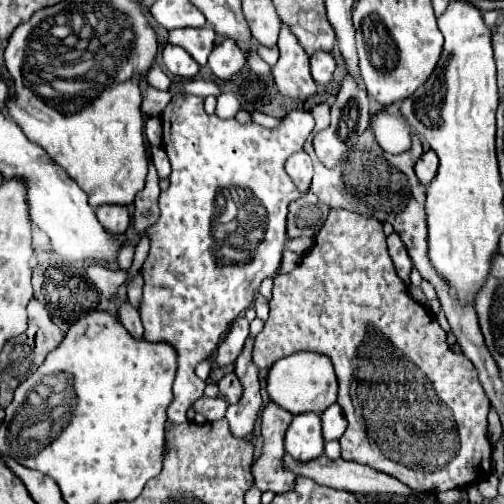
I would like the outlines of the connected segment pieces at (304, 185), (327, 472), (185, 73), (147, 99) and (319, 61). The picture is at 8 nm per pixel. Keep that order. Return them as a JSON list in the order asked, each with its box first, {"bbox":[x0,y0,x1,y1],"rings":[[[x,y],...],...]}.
[{"bbox":[286,151,312,193],"rings":[[[304,151],[290,155],[286,161],[286,173],[292,177],[298,191],[306,193],[310,189],[310,181],[312,181],[312,159]]]},{"bbox":[284,453,412,497],"rings":[[[284,453],[284,467],[288,471],[292,471],[294,475],[300,477],[308,477],[320,485],[326,487],[334,487],[334,489],[344,489],[350,493],[358,493],[358,495],[376,495],[376,493],[396,493],[402,497],[412,497],[412,489],[408,489],[404,483],[400,483],[398,479],[392,479],[390,475],[382,475],[380,471],[368,467],[368,465],[360,465],[354,461],[344,461],[342,457],[332,461],[326,455],[320,455],[308,463],[296,463],[296,459],[292,459],[288,453]]]},{"bbox":[164,43,200,79],"rings":[[[170,43],[164,47],[164,65],[168,73],[172,73],[174,77],[182,77],[182,79],[194,79],[200,69],[200,65],[188,55],[188,51]]]},{"bbox":[142,81,172,117],"rings":[[[146,81],[142,83],[144,89],[144,103],[142,103],[142,111],[150,117],[158,117],[162,115],[164,107],[172,101],[172,93],[168,91],[158,91],[154,87],[150,87]]]},{"bbox":[310,51,336,85],"rings":[[[316,51],[310,57],[310,71],[312,71],[312,77],[318,85],[328,85],[330,79],[332,79],[334,69],[336,69],[336,61],[334,61],[332,53]]]}]

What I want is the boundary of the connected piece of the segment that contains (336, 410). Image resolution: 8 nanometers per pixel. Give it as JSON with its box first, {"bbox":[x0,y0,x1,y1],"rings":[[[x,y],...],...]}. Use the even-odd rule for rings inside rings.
{"bbox":[322,403,346,441],"rings":[[[338,403],[330,405],[322,415],[322,433],[324,433],[324,439],[326,441],[332,441],[332,439],[340,439],[342,433],[346,431],[346,419],[344,419],[344,411]]]}

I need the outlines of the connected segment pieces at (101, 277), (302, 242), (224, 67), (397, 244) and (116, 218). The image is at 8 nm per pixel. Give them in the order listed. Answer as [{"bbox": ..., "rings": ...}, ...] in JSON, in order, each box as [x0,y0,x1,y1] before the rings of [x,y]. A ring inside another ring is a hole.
[{"bbox":[88,265,126,299],"rings":[[[90,265],[88,277],[92,279],[92,283],[98,287],[98,291],[106,299],[112,299],[112,295],[118,291],[118,287],[126,281],[126,271],[110,271],[104,265]]]},{"bbox":[286,237,314,255],"rings":[[[296,237],[296,239],[290,239],[286,247],[288,247],[290,251],[298,253],[298,255],[304,255],[304,253],[312,247],[312,243],[314,243],[314,241],[308,239],[308,237]]]},{"bbox":[208,39,246,81],"rings":[[[222,39],[214,47],[208,59],[212,73],[222,81],[232,81],[232,77],[244,67],[244,63],[246,63],[246,55],[242,53],[242,49],[234,39]]]},{"bbox":[388,233,412,285],"rings":[[[392,233],[392,235],[388,237],[388,253],[390,253],[392,261],[394,261],[394,267],[396,267],[398,277],[400,277],[406,285],[410,285],[412,261],[410,261],[410,257],[408,257],[408,251],[406,251],[404,243],[396,237],[396,233]]]},{"bbox":[96,205,132,233],"rings":[[[100,205],[96,207],[96,217],[98,221],[112,233],[124,233],[130,227],[132,215],[126,205]]]}]

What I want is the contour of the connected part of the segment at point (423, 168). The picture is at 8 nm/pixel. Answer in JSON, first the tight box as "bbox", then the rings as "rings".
{"bbox":[416,149,438,185],"rings":[[[430,149],[430,151],[426,151],[418,159],[418,163],[416,163],[416,175],[418,175],[418,179],[424,185],[428,185],[436,177],[436,171],[438,171],[438,155]]]}

